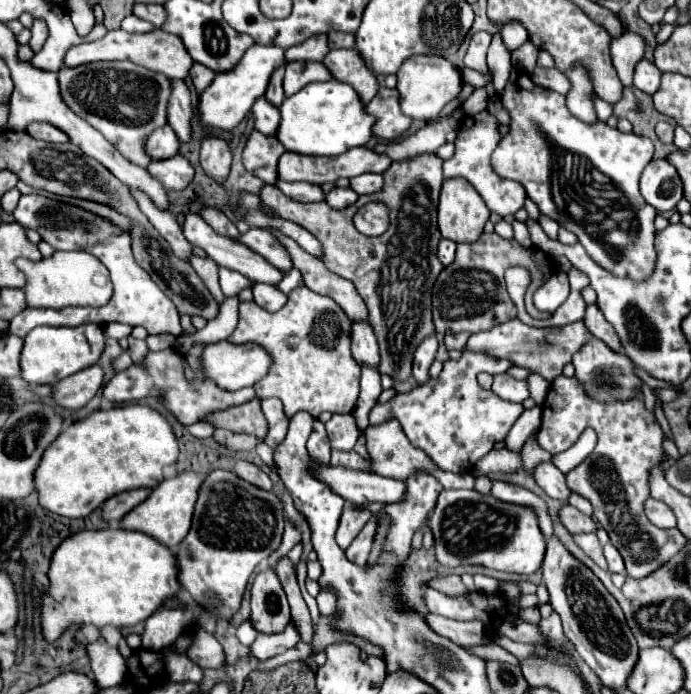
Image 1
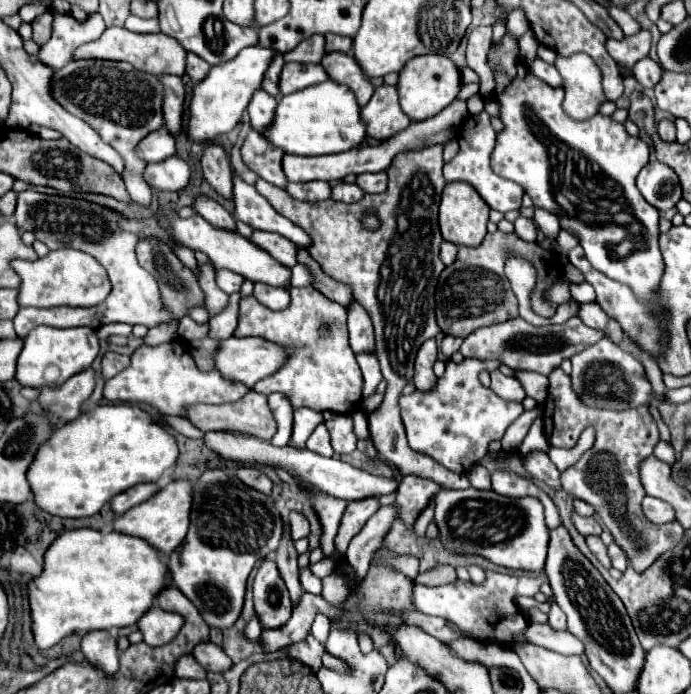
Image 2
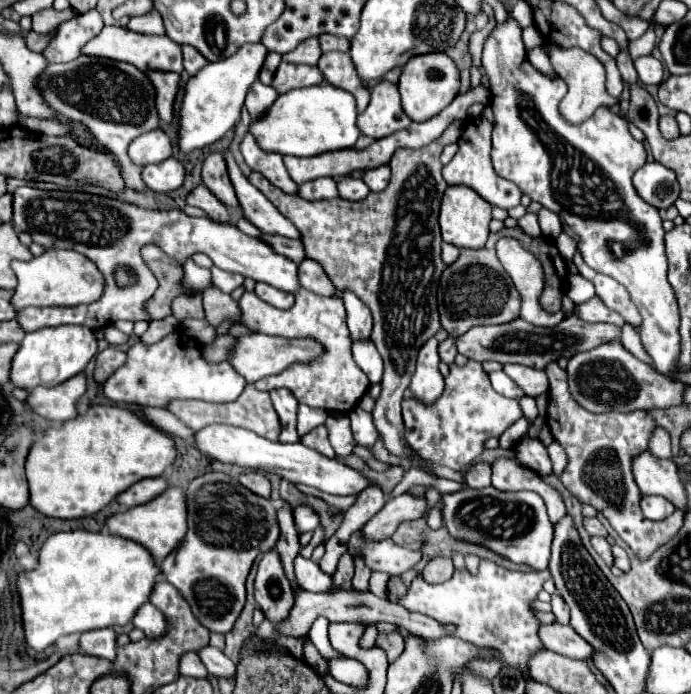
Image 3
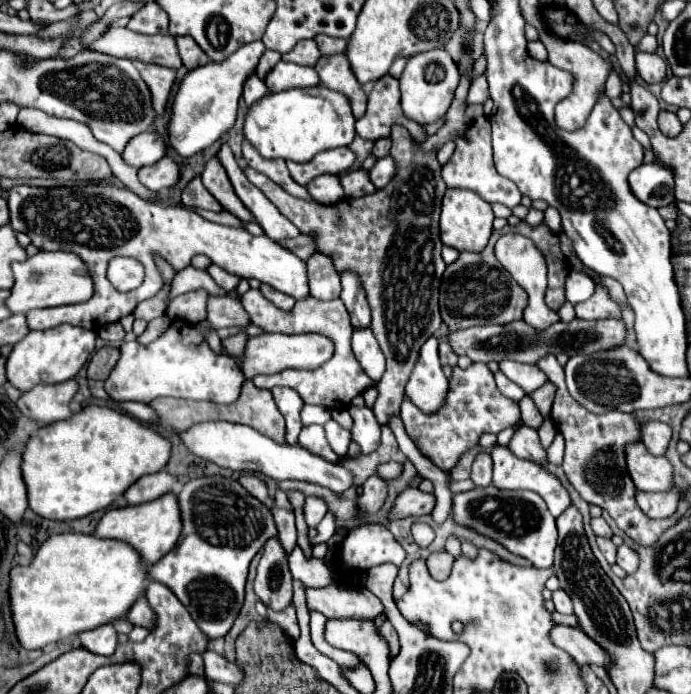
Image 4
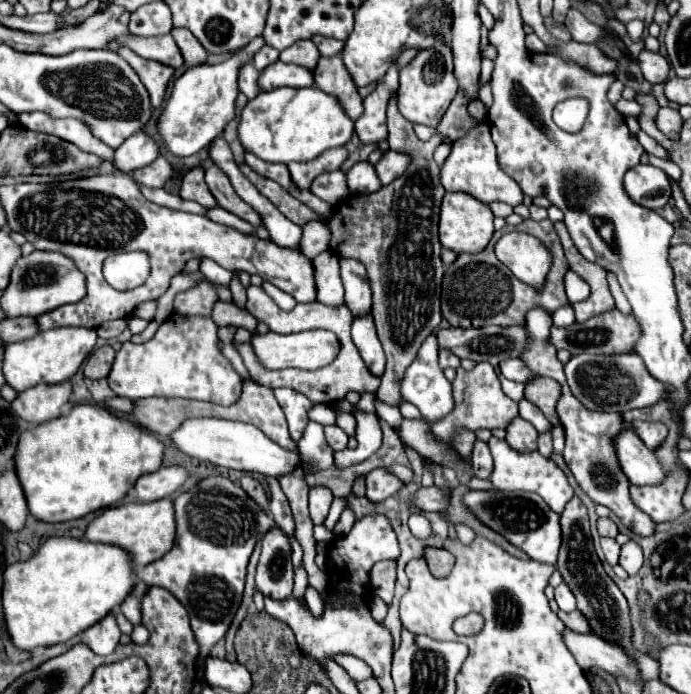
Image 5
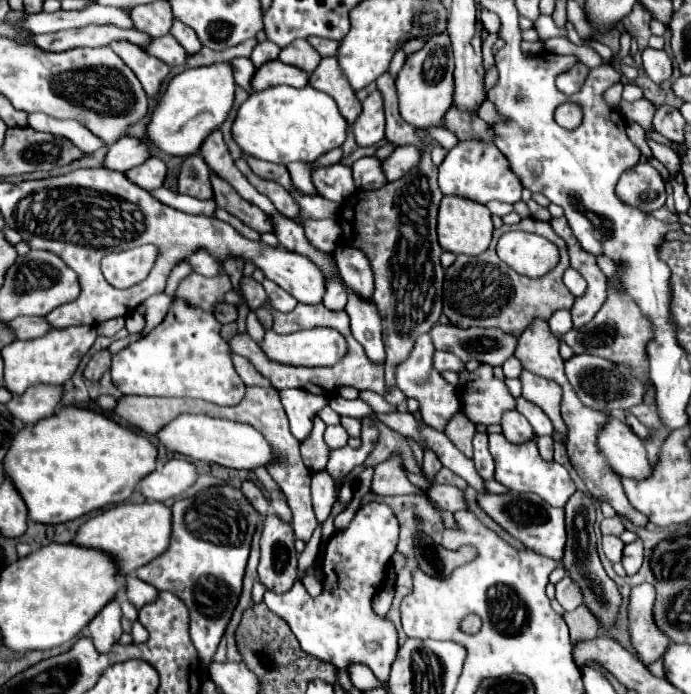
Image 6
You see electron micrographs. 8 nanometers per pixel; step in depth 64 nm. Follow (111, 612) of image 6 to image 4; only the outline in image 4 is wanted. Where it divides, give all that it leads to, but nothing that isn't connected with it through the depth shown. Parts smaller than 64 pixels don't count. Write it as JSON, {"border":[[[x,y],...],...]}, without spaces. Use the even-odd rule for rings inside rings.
{"border":[[[108,622],[108,624],[102,624],[94,630],[86,630],[80,634],[80,644],[94,652],[94,654],[104,654],[104,656],[110,656],[118,644],[118,632],[114,630],[114,626]]]}

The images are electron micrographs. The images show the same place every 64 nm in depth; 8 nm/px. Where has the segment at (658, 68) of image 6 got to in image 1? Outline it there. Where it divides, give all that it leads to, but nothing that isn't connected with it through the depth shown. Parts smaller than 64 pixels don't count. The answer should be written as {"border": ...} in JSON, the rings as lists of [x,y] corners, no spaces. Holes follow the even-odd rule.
{"border":[[[640,60],[634,70],[634,86],[640,88],[642,92],[654,94],[656,88],[660,86],[660,76],[662,76],[662,72],[656,68],[654,62]]]}

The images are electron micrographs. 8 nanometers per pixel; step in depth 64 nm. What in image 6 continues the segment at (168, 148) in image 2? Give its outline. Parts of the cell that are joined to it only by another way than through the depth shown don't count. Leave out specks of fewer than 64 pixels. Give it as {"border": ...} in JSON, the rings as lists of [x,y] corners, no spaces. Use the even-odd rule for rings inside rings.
{"border":[[[122,136],[118,142],[108,146],[108,152],[104,156],[104,168],[126,172],[132,166],[142,164],[146,158],[148,158],[148,148],[140,140]]]}

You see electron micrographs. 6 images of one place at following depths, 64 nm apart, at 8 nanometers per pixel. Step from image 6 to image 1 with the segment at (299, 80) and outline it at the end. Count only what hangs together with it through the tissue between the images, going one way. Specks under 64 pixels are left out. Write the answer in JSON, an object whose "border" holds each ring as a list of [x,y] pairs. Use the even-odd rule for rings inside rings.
{"border":[[[288,62],[284,74],[284,92],[286,96],[292,96],[310,82],[326,82],[330,78],[332,76],[322,62]]]}

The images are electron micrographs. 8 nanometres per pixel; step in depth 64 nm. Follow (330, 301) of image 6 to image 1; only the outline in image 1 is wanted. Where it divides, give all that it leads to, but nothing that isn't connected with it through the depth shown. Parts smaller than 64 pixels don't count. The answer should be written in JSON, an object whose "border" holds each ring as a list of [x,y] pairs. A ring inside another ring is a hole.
{"border":[[[292,268],[292,270],[284,276],[284,280],[278,284],[278,288],[284,290],[284,294],[290,294],[294,288],[298,288],[298,286],[302,286],[302,284],[304,284],[302,272],[296,270],[296,268]]]}

